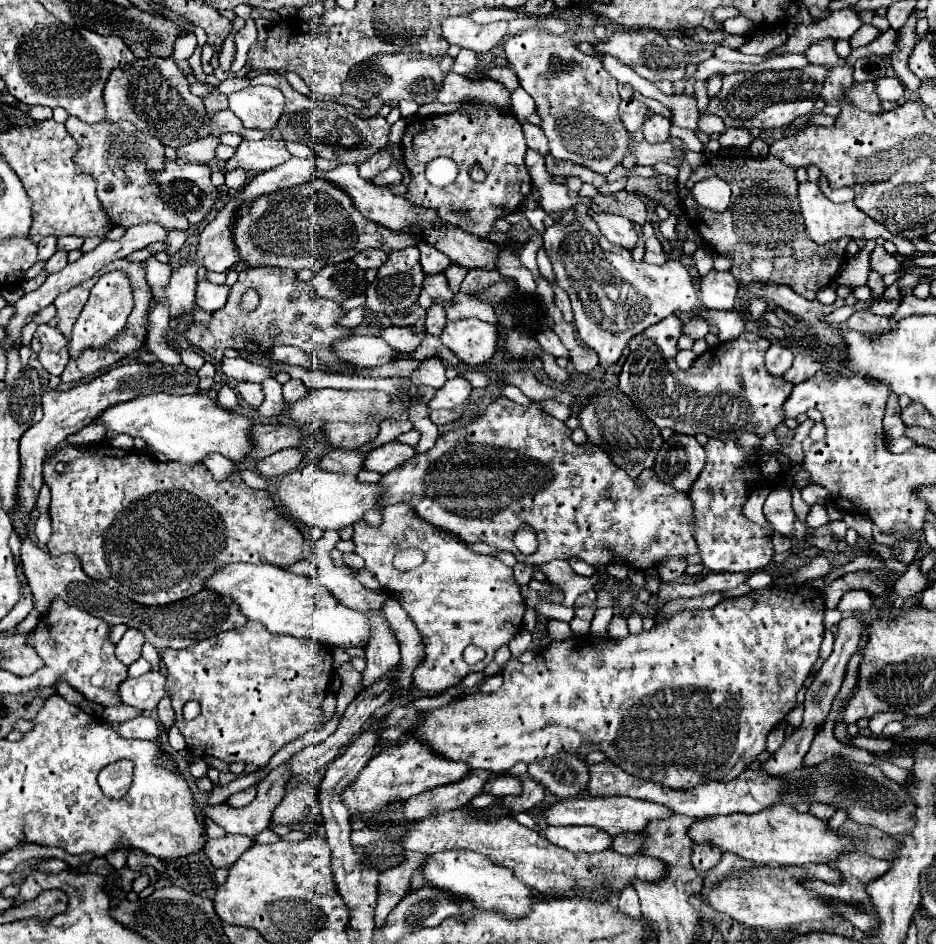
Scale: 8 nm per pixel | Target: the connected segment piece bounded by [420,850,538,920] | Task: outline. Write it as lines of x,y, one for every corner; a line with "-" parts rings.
442,850
430,854
420,870
422,878
436,888
462,894
470,898
476,908
494,908
504,916
510,916
510,920
526,916
526,912
530,912
530,904
538,902
538,892
534,888
524,886
508,868
498,868
496,864
490,864
486,856
472,850

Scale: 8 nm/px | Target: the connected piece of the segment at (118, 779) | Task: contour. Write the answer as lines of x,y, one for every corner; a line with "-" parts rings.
128,760
114,762
98,774
100,788
110,798
124,796
126,788
130,788
130,780
132,780
132,764

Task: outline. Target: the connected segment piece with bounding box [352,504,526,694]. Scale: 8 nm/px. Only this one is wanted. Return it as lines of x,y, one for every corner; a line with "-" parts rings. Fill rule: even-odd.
408,504
386,506
386,508
382,508
382,516
384,516
384,520
382,520
380,526
368,526
366,522
354,524
352,542
356,544
356,554
364,558
366,570
370,570
378,578
380,586
384,590
388,590
392,596
400,598
402,608
408,612
410,620
416,624
418,632
422,636
424,660
414,670
412,684
418,690
442,694
444,690
454,688
470,670
484,670
494,660
494,652
500,646
506,646
520,632
524,612
526,612
524,598
520,594
518,582
516,582
516,578
512,574
512,568
502,564
494,556
474,554
458,538
454,538
448,532
442,532
438,528
432,528
424,520
418,520
418,516
414,516
414,510
-
404,548
424,550
426,552
426,562
420,564
418,568
410,570
410,572
396,570
392,566
392,558
394,558
396,552
400,552
-
468,644
480,646
486,652
486,658
482,662
478,662
478,666
470,666
470,664
464,662
462,652
464,652
464,648

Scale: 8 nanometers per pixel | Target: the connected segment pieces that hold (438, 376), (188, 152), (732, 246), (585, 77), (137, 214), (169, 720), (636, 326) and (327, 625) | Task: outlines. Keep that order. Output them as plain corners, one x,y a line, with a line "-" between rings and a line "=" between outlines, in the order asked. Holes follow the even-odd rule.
430,356
426,360
420,362
418,370
410,375
410,380
417,387
432,386
432,388
440,388
446,382
446,366
438,356
=
206,136
202,140
194,140
190,144
184,144
176,148
176,156
182,162
198,162
198,164
210,164
214,160
214,150
218,146
216,136
=
726,158
726,164
706,162
696,172
692,172
690,180
686,182
686,190
690,190
698,180
710,176
722,176
726,182
732,182
732,208
728,208
724,214
716,214
696,206
690,196
682,196
688,222
692,230
700,234
702,242
712,252
732,260
730,274
738,278
738,282
778,282
790,286
794,292
810,300
816,300
816,294
826,288
840,270
848,240
844,238
818,246
806,236
796,202
798,182
794,170
782,164
778,158
742,158
740,168
736,162
730,164
-
740,184
746,184
746,200
738,200
744,196
738,192
742,190
=
528,28
516,36
510,36
504,44
504,52
520,80
520,86
524,86
524,90
536,100
536,114
542,118
540,128
548,136
550,154
554,158
570,160
604,176
622,162
628,148
628,132
618,118
618,82
602,68
602,62
598,58
582,54
570,38
550,34
544,28
=
70,116
64,126
78,142
74,162
82,168
82,172
94,178
98,200
102,202
102,208
108,214
112,226
130,228
138,224
156,222
168,230
188,230
188,220
184,216
174,214
162,204
162,200
158,200
158,188
154,188
154,184
150,184
150,176
146,176
148,170
162,168
164,146
158,140
140,134
130,122
104,120
98,124
86,124
=
166,690
164,698
158,702
158,718
162,722
164,728
170,728
174,724
174,712
172,712
172,706
170,706
170,692
=
588,220
588,226
574,226
572,230
576,228
580,238
588,236
588,248
584,246
582,250
580,244
566,244
566,234
570,228
552,224
544,234
544,250
554,266
556,284
570,296
574,326
582,342
598,354
602,366
614,364
622,356
622,350
628,346
632,336
660,322
662,318
678,312
698,314
692,278
678,258
670,258
662,266
646,262
638,262
636,266
636,260
632,260
630,252
610,244
594,222
=
226,564
204,580
204,588
228,596
238,610
252,622
260,622
272,634
290,634
296,638
328,640
334,646
364,646
370,638
368,614
354,612
338,602
318,580
290,574
274,564

